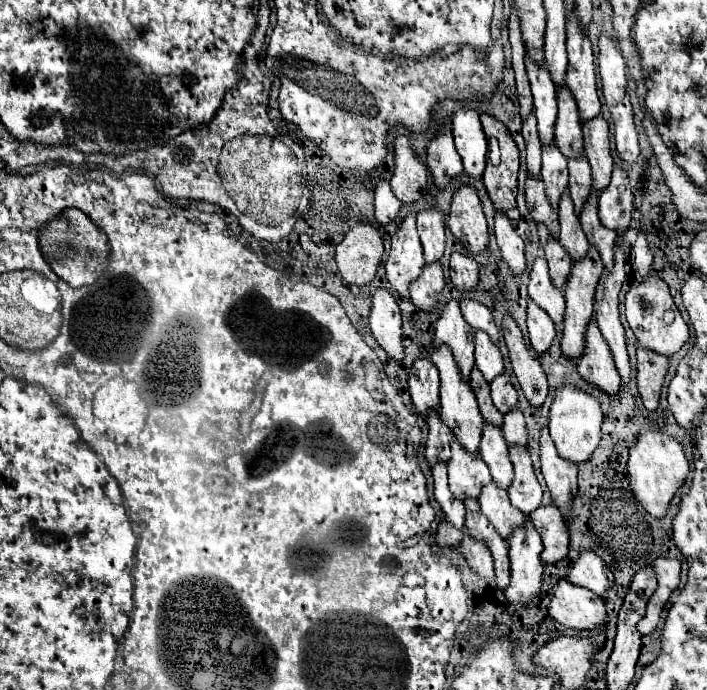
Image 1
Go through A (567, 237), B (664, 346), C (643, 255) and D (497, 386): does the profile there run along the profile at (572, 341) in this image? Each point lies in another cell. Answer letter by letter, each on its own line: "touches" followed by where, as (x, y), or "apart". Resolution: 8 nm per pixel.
A: touches (584, 255)
B: apart
C: apart
D: apart

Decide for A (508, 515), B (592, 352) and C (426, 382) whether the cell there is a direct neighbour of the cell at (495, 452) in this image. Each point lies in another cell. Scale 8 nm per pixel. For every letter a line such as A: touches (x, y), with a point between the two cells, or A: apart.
A: touches (498, 485)
B: apart
C: apart

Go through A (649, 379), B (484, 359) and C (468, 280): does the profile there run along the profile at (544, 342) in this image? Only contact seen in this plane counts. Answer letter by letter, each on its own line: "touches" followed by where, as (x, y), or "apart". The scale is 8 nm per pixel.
A: apart
B: apart
C: apart

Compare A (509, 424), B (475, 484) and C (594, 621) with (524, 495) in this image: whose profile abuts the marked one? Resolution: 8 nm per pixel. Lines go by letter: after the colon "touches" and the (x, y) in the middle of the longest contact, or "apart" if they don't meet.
A: touches (517, 444)
B: apart
C: apart

